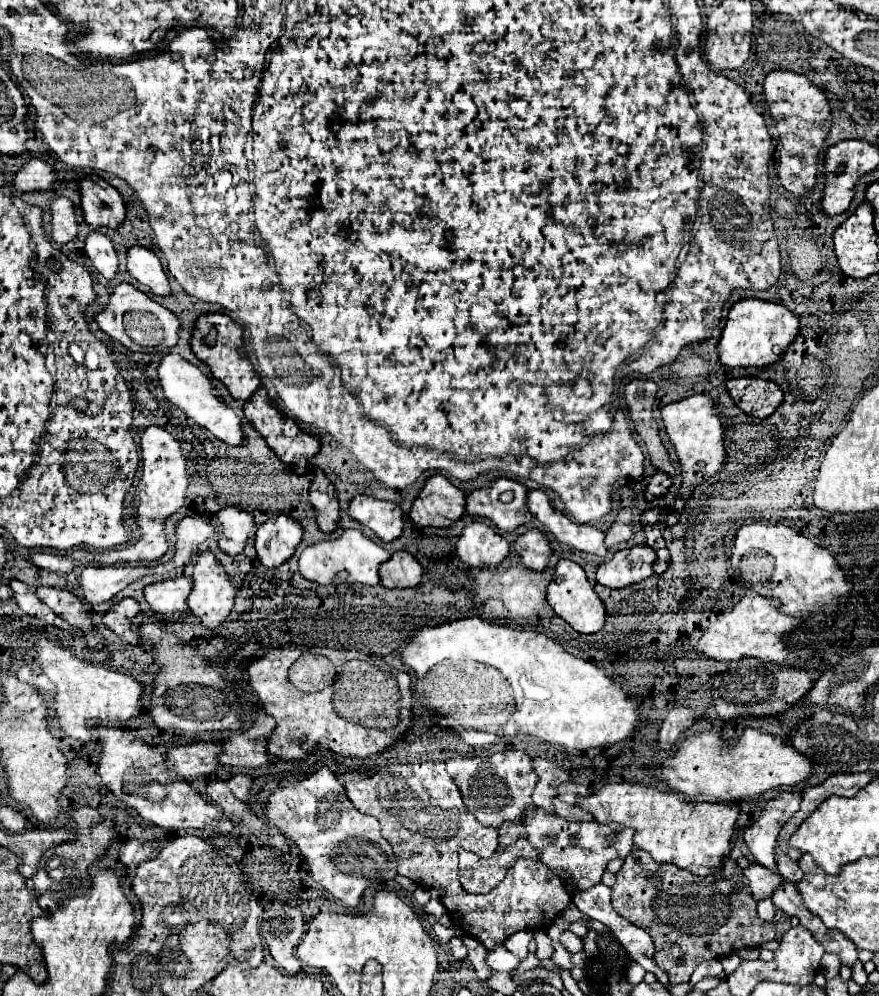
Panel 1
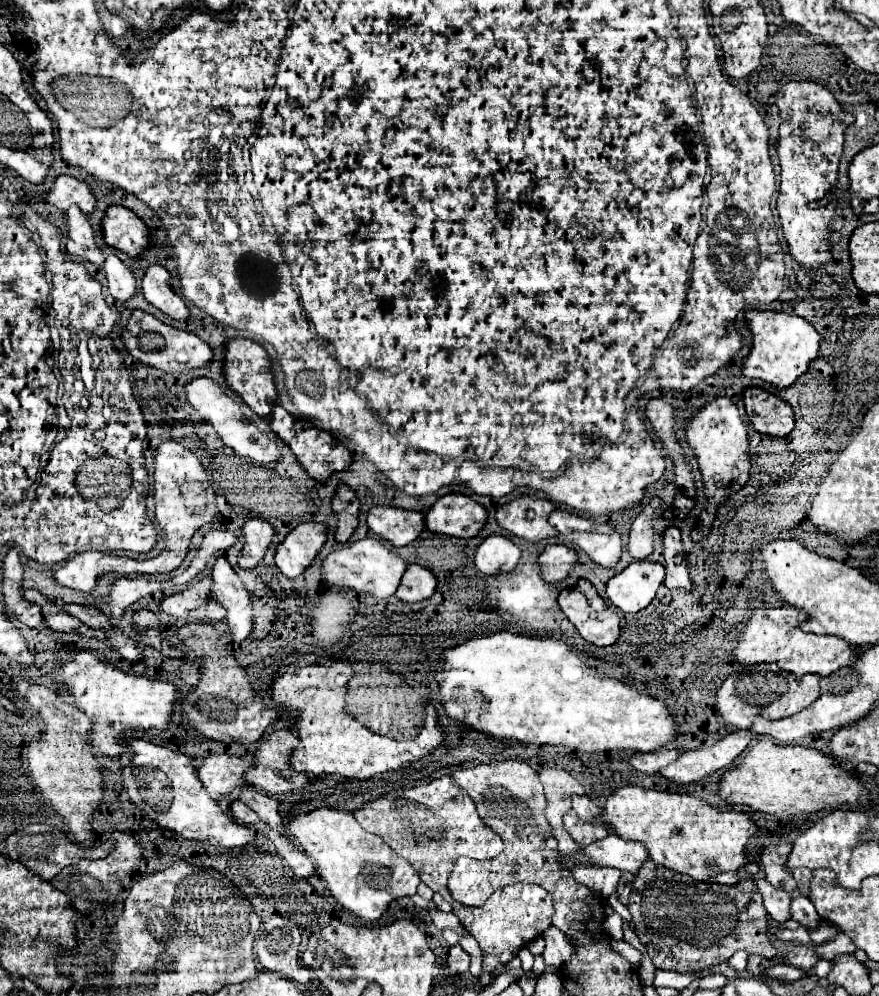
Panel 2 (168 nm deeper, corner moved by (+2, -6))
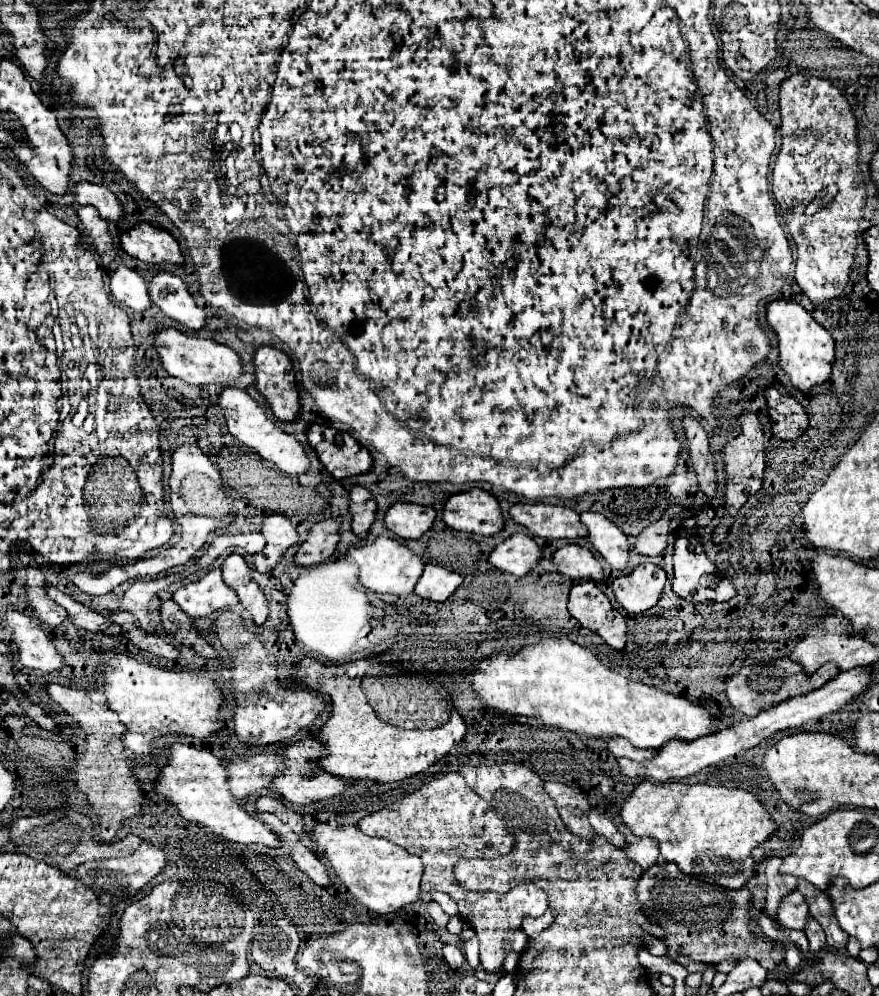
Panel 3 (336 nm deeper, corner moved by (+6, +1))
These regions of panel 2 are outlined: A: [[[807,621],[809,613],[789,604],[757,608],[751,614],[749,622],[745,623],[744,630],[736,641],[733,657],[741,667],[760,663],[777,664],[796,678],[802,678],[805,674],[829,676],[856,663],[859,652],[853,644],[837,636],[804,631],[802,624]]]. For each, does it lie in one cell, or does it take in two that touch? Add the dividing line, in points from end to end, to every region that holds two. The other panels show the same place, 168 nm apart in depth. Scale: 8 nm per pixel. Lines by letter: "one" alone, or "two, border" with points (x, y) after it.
A: one

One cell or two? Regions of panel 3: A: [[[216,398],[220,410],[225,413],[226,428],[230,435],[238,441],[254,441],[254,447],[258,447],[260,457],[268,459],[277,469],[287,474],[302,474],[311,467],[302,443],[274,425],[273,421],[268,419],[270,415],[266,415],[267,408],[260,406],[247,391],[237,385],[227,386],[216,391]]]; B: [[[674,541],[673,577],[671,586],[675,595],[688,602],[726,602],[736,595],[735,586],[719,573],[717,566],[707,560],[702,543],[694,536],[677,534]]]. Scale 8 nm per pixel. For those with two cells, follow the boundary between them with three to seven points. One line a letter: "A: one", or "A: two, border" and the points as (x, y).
A: one
B: one

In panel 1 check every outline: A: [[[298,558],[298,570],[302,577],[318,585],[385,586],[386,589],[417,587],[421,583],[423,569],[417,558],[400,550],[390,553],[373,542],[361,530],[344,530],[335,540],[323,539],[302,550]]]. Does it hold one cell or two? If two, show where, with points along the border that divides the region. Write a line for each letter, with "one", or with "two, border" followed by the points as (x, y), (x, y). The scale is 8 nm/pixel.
A: two, border (391, 553), (378, 567), (378, 578), (381, 584)

